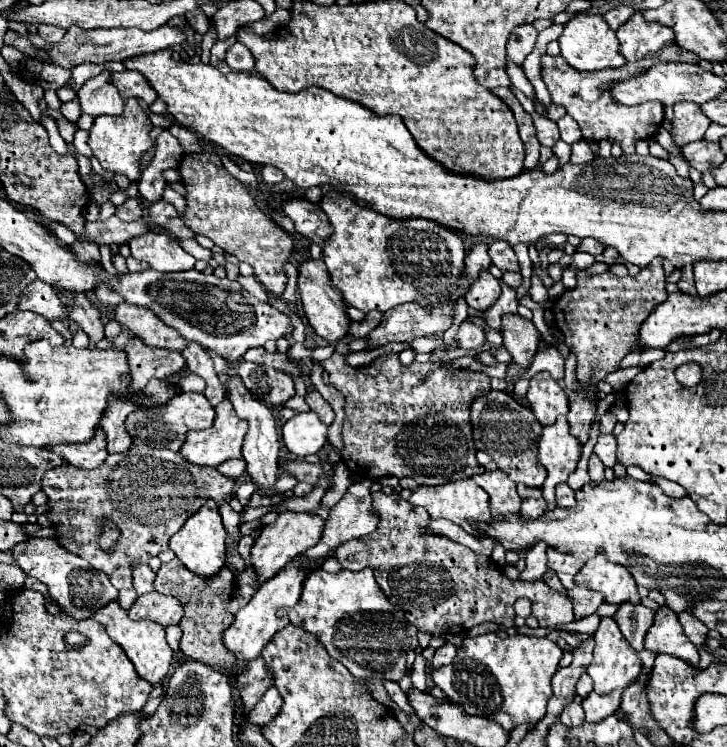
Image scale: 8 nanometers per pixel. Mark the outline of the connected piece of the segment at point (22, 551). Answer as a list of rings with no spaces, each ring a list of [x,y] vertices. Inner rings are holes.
[[[29,537],[27,541],[13,547],[13,559],[27,575],[43,581],[49,587],[51,599],[73,619],[87,619],[99,607],[113,601],[119,593],[111,585],[107,573],[93,569],[83,557],[63,549],[61,543],[55,543],[55,537]]]

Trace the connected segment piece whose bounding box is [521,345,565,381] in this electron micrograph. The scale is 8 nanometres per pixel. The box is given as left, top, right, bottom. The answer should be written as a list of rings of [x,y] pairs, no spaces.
[[[547,345],[541,353],[535,355],[529,371],[526,371],[521,378],[530,380],[535,376],[535,373],[539,371],[547,371],[551,373],[553,379],[563,379],[563,373],[565,373],[565,359],[561,357],[561,353],[557,351],[557,347],[553,345]]]

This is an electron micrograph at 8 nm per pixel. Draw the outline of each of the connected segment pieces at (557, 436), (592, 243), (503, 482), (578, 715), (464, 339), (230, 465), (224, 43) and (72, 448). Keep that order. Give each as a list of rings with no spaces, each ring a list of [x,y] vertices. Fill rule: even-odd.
[[[561,415],[555,425],[543,427],[543,435],[539,441],[539,463],[547,469],[547,479],[541,487],[547,511],[553,511],[553,507],[557,507],[555,487],[567,481],[569,473],[577,469],[579,457],[581,443],[575,439],[575,435],[571,435],[565,415]]]
[[[583,239],[581,243],[579,243],[579,247],[577,247],[577,251],[585,251],[585,253],[591,253],[591,255],[601,255],[603,253],[603,245],[599,243],[599,241],[595,241],[595,239]]]
[[[495,469],[495,471],[485,471],[481,475],[473,475],[471,477],[479,487],[483,487],[491,499],[491,517],[493,519],[501,519],[507,515],[515,515],[519,513],[519,505],[521,505],[521,497],[517,495],[515,483],[509,481],[509,477]]]
[[[573,701],[573,703],[569,703],[569,705],[564,708],[560,719],[565,726],[576,727],[583,723],[583,717],[585,717],[583,707]]]
[[[463,321],[459,327],[459,333],[455,337],[459,341],[459,347],[465,351],[479,351],[485,345],[483,329],[471,321]]]
[[[243,457],[241,459],[229,459],[229,461],[221,463],[217,469],[223,471],[223,475],[229,475],[231,479],[239,479],[245,473],[245,463],[243,463]]]
[[[233,35],[233,37],[229,37],[229,39],[219,39],[219,41],[213,45],[213,49],[211,49],[211,61],[209,61],[209,65],[217,67],[217,65],[225,59],[227,47],[231,47],[235,41],[237,41],[237,35]]]
[[[99,429],[99,431],[95,431],[93,439],[89,439],[87,443],[67,443],[67,445],[55,445],[55,447],[47,447],[47,449],[61,455],[63,461],[73,467],[95,469],[107,459],[105,445],[107,445],[105,433],[103,433],[103,429]]]

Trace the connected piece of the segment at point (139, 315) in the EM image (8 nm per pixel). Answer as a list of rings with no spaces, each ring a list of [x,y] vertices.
[[[123,301],[115,307],[113,317],[117,323],[121,323],[123,329],[131,331],[137,339],[151,347],[183,351],[187,345],[187,341],[173,327],[167,327],[153,311],[147,311],[143,307],[135,307]]]

